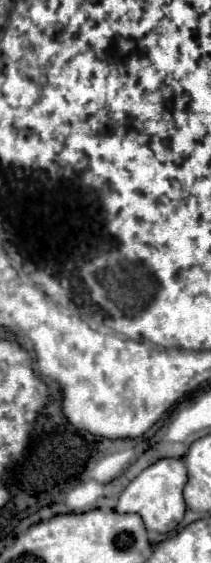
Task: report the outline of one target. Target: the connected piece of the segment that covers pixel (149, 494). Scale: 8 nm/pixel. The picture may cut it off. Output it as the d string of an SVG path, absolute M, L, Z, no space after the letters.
M159 459L157 463L143 469L125 487L115 509L119 513L139 513L149 531L169 533L181 523L183 513L185 513L185 501L183 501L185 481L187 481L187 467L183 459Z

